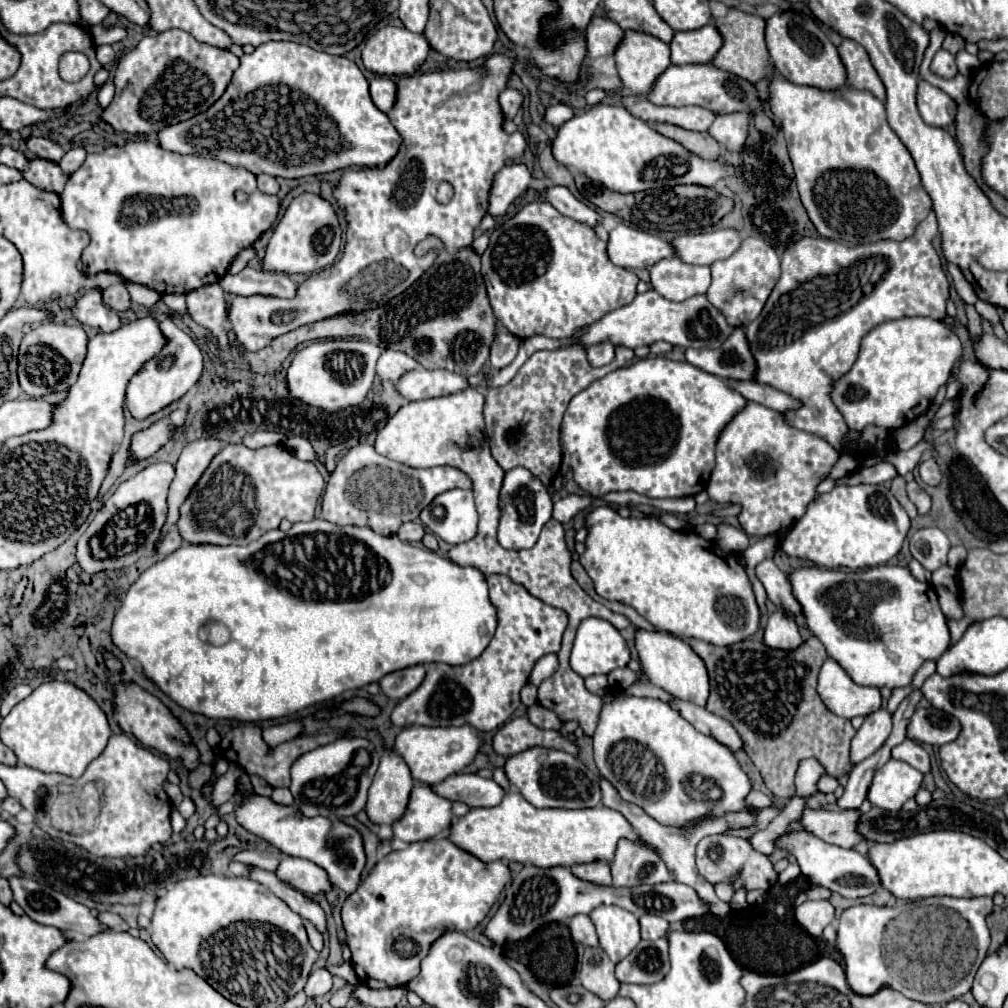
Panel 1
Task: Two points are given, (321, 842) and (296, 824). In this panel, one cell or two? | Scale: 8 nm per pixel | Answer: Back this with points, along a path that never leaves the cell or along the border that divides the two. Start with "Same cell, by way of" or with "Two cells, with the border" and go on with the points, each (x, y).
Same cell, by way of (306, 840)

